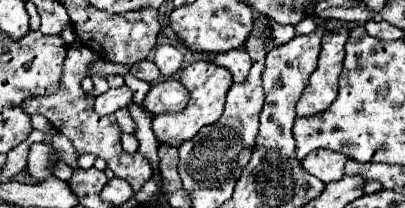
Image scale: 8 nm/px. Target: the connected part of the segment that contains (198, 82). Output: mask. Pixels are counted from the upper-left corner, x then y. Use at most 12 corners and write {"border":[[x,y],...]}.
{"border":[[191,62],[181,112],[153,116],[159,144],[181,146],[221,118],[229,70]]}

